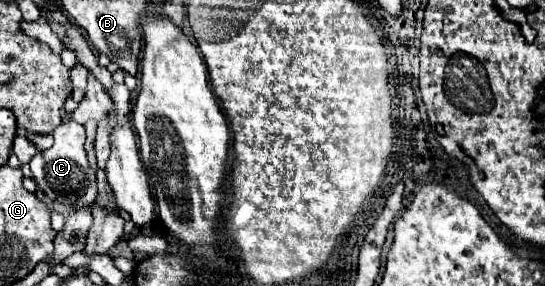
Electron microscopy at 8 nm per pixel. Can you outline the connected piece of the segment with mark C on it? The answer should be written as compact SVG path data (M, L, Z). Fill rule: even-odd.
M71 120L71 122L63 122L61 126L57 126L53 130L53 136L55 136L55 144L49 150L41 150L39 154L35 154L35 158L31 158L29 162L37 186L51 200L59 200L63 204L83 206L83 204L95 202L97 200L97 178L93 170L89 168L87 154L83 148L85 128L79 122ZM77 196L87 196L87 198L77 198Z

